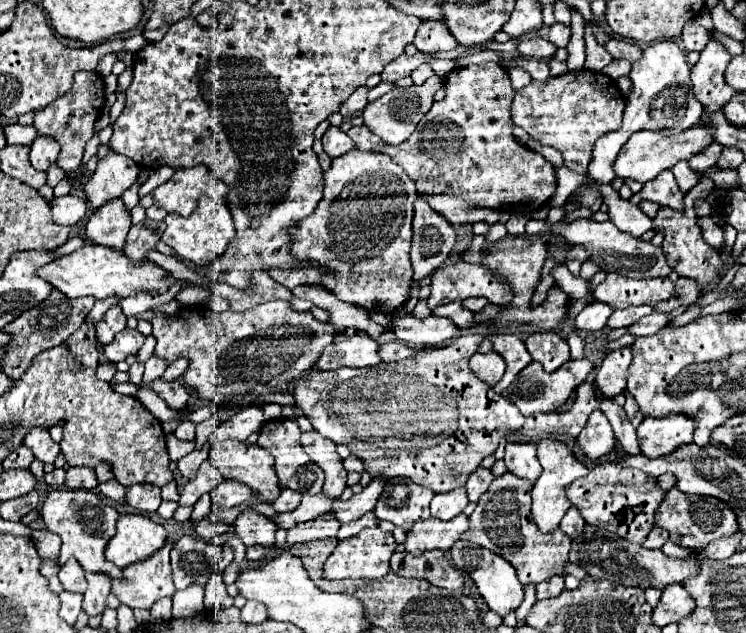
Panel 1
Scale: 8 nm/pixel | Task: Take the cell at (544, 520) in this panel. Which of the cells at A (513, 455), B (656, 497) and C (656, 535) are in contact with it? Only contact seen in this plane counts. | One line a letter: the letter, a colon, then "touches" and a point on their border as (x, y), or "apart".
A: touches (539, 463)
B: touches (569, 484)
C: apart

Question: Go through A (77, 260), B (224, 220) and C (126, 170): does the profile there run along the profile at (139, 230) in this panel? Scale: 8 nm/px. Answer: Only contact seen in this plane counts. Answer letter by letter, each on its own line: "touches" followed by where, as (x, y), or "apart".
A: touches (131, 262)
B: touches (164, 229)
C: apart

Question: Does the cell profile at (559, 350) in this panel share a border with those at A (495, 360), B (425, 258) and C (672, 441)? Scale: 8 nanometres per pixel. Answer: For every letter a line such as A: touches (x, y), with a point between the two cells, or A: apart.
A: apart
B: apart
C: apart

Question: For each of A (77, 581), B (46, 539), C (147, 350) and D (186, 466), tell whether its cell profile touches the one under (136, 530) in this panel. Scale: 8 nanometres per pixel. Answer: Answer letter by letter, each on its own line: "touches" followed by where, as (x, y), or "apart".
A: apart
B: apart
C: apart
D: apart

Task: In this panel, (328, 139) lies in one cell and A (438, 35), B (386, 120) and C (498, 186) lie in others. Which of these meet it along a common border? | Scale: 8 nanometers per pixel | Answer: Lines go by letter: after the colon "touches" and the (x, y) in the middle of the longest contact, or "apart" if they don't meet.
A: apart
B: apart
C: touches (351, 139)

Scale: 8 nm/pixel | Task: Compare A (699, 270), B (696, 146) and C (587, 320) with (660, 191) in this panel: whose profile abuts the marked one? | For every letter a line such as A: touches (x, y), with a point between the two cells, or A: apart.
A: touches (677, 210)
B: touches (657, 175)
C: apart

